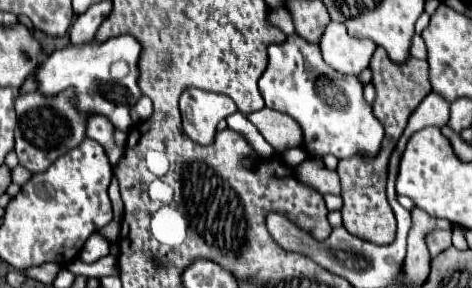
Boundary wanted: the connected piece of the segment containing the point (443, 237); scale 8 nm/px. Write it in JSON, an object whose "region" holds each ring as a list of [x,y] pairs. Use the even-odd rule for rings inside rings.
{"region":[[[436,229],[427,235],[427,241],[431,244],[439,244],[439,249],[452,246],[452,231]]]}

